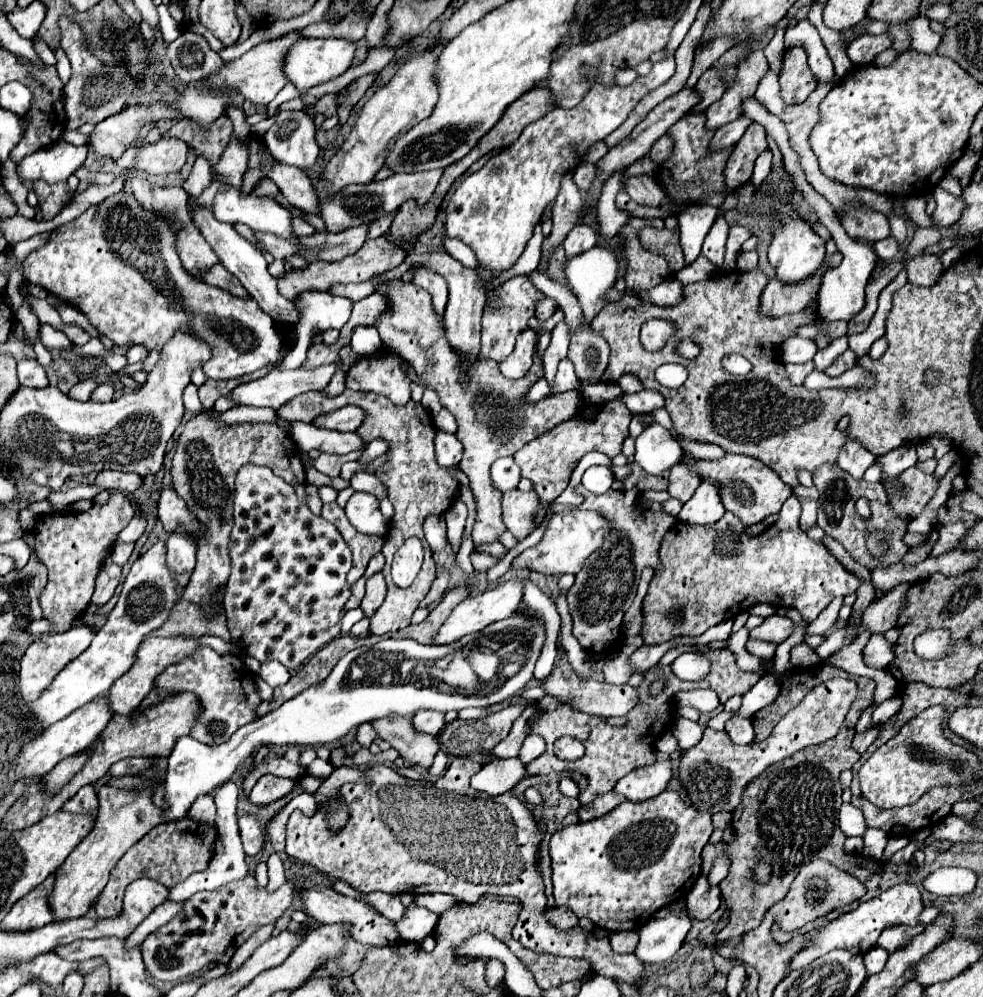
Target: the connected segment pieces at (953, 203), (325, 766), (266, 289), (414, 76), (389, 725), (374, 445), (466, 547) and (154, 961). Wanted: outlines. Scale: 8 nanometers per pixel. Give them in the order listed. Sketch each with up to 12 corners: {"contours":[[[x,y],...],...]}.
{"contours":[[[936,187],[932,219],[954,225],[966,207],[962,197]],[[316,758],[308,775],[327,779],[334,771],[329,761]],[[190,197],[192,221],[220,263],[278,323],[298,311],[268,263],[232,225]],[[442,45],[408,59],[330,159],[332,191],[366,185],[432,115]],[[410,719],[372,721],[404,759],[430,767],[440,743],[420,735]],[[374,439],[360,457],[362,463],[388,451],[384,439]],[[471,535],[463,542],[454,560],[454,565],[467,575],[474,568],[470,560],[473,541]],[[250,875],[192,895],[144,939],[148,973],[182,981],[292,903]]]}

